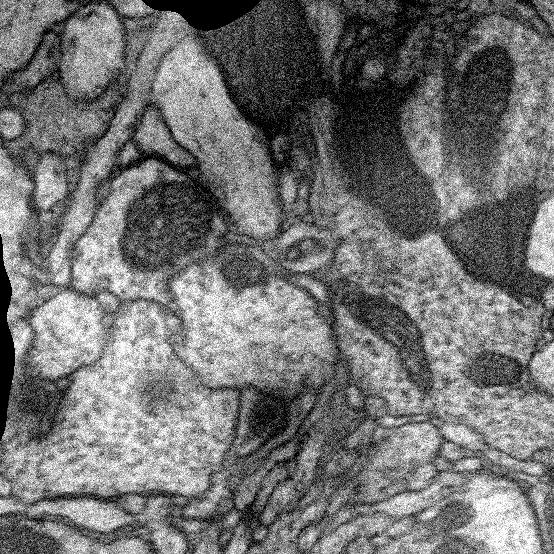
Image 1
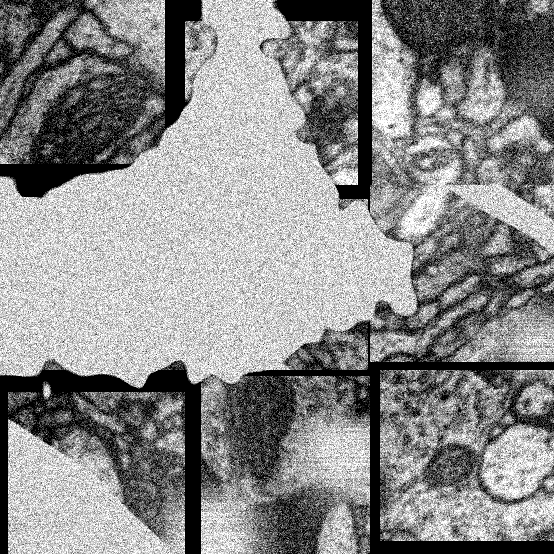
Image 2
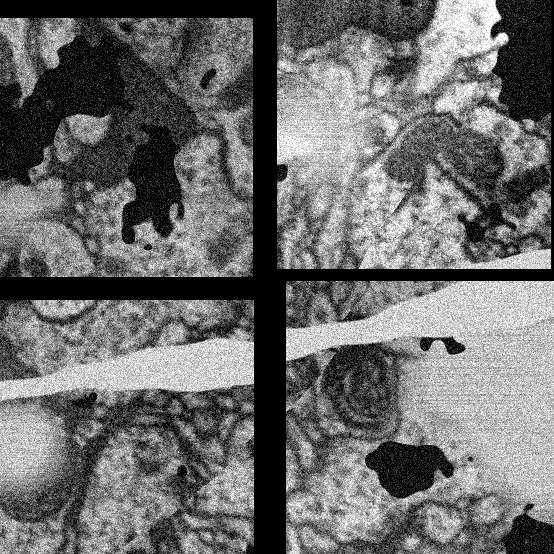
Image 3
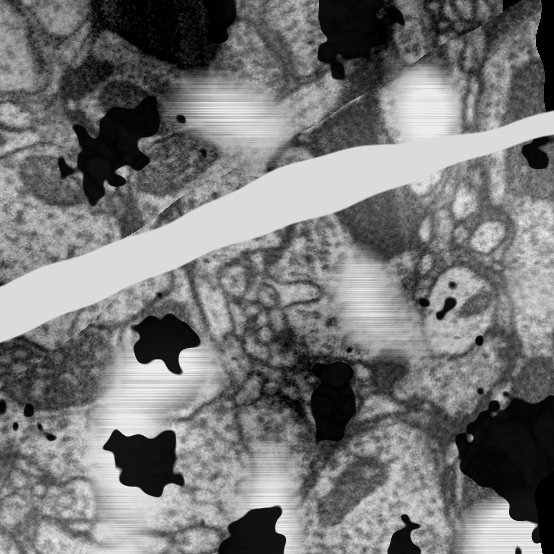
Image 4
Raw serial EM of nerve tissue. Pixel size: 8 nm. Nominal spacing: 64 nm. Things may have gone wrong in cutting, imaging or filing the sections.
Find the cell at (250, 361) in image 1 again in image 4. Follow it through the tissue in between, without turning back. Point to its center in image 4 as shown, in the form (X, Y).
(35, 219)

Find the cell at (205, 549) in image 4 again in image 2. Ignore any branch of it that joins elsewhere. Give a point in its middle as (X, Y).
(423, 313)

